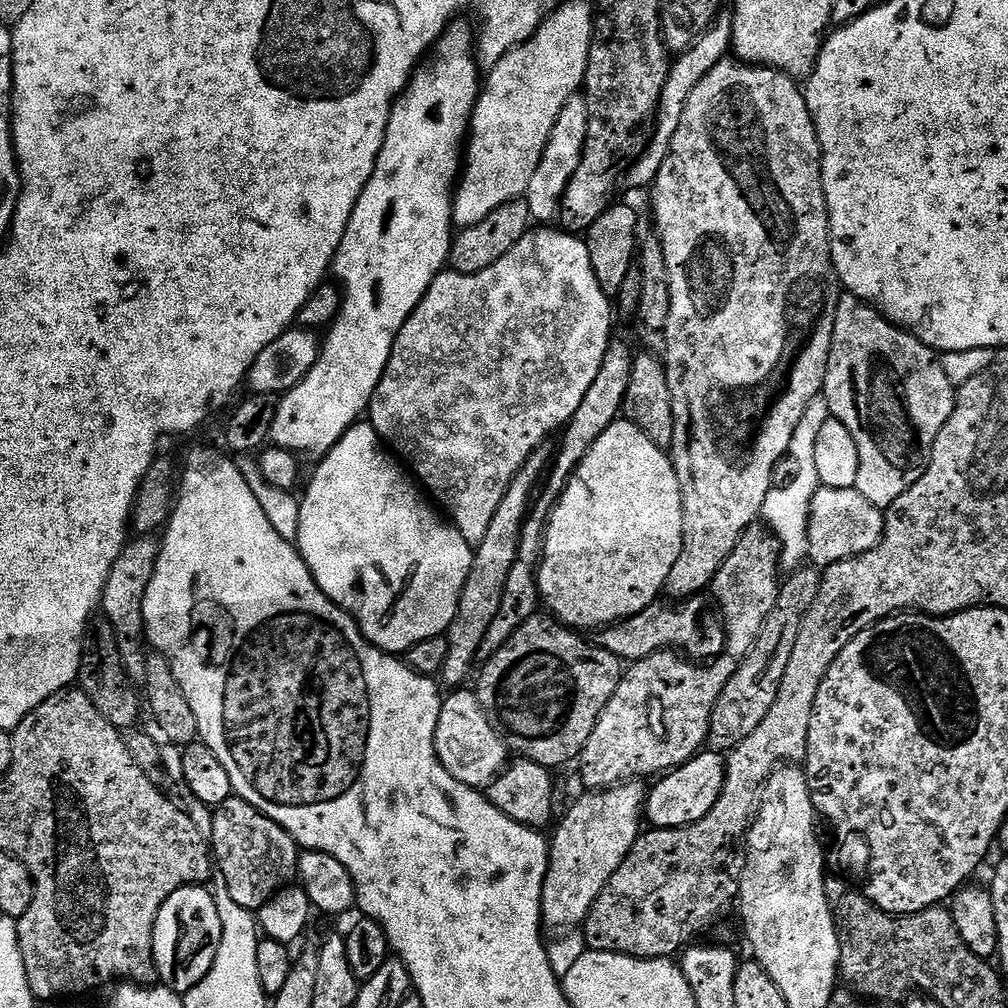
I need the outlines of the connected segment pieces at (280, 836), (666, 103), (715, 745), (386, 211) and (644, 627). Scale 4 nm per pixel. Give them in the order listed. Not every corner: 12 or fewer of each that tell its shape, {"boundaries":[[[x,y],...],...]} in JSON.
{"boundaries":[[[237,796],[210,847],[234,902],[258,912],[297,877],[299,844]],[[717,15],[671,61],[648,145],[626,173],[651,189],[694,86],[729,55],[732,18]],[[801,566],[714,706],[707,747],[746,742],[770,714],[821,569]],[[453,22],[392,105],[331,271],[340,313],[279,397],[323,457],[445,271],[482,91]],[[703,595],[597,631],[621,662],[679,650],[724,654],[724,621]]]}

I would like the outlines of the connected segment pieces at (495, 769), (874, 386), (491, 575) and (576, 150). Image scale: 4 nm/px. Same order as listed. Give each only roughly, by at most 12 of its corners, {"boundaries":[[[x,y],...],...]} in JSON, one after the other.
{"boundaries":[[[443,697],[436,753],[458,782],[484,790],[510,749],[479,698]],[[840,297],[822,395],[887,510],[928,469],[957,385]],[[550,466],[514,474],[462,586],[442,680],[460,686],[502,604],[520,532]],[[568,99],[530,178],[533,221],[555,221],[582,162],[588,103]]]}

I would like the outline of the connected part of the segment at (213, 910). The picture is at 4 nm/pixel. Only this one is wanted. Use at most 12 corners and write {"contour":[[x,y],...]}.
{"contour":[[204,886],[174,890],[150,945],[159,983],[189,992],[214,966],[222,918]]}

